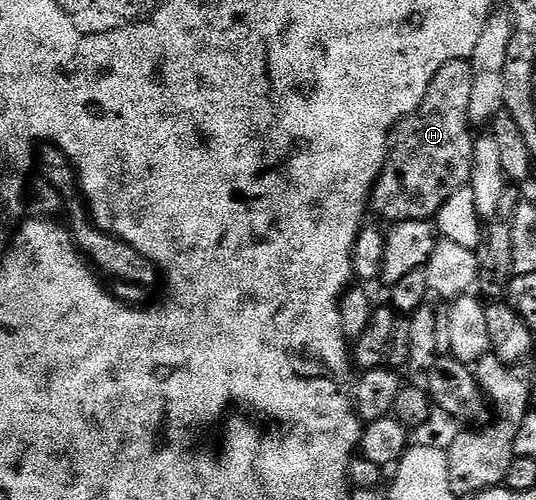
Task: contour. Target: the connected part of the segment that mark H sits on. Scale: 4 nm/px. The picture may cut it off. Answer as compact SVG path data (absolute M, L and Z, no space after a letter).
M455 59L446 65L442 65L442 69L438 69L438 73L434 77L434 81L430 81L430 89L426 89L426 98L422 101L422 105L413 115L408 116L403 123L396 124L391 136L390 146L388 148L388 158L384 161L384 168L380 170L380 176L376 178L376 185L372 188L370 196L370 207L373 212L377 211L384 219L389 219L389 224L395 225L406 221L407 219L426 219L431 220L440 210L442 205L446 205L446 201L450 201L450 197L454 193L458 193L458 189L468 186L468 178L472 172L472 144L474 142L473 124L470 122L468 114L470 113L470 96L474 93L474 73L472 72L471 62L467 59Z

